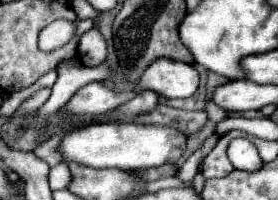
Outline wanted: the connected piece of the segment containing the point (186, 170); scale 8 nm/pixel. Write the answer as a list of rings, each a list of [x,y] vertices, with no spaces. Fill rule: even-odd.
[[[217,134],[209,136],[209,138],[205,140],[205,144],[203,144],[203,146],[201,146],[197,152],[193,152],[193,154],[187,158],[187,162],[181,166],[181,170],[179,170],[177,178],[185,180],[185,182],[191,182],[191,180],[195,178],[195,174],[197,174],[197,164],[199,164],[199,160],[201,160],[203,156],[207,156],[207,154],[209,154],[209,150],[215,146],[217,138],[219,138]]]

